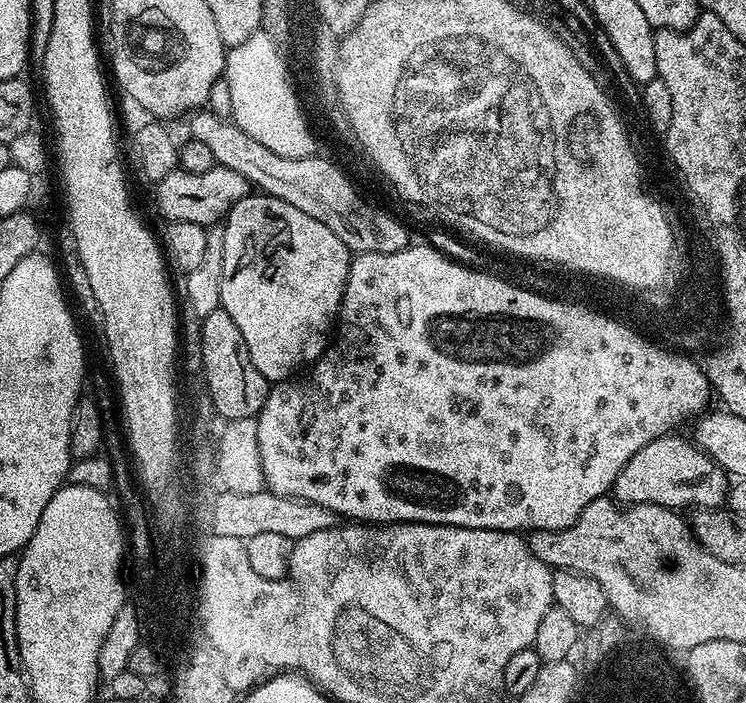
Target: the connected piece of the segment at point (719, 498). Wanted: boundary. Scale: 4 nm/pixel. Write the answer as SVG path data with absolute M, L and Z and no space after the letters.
M665 434L644 444L642 450L638 450L638 454L634 454L634 458L622 466L610 489L611 495L621 505L657 504L673 510L695 510L719 509L727 501L730 487L728 473L691 439L682 440L676 435Z

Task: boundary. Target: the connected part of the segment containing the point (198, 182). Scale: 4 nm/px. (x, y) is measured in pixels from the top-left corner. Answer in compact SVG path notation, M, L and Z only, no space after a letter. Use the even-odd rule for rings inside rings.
M216 164L205 172L185 172L177 170L166 174L155 185L156 204L165 217L165 221L194 222L205 226L215 225L240 200L249 199L250 185L248 180L238 174L238 170L230 170L226 166ZM216 220L216 221L215 221Z

